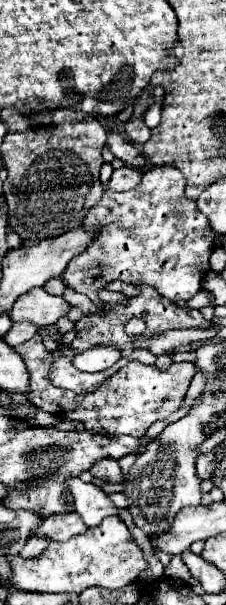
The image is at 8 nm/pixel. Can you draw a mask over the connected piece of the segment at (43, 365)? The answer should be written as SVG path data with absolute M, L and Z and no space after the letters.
M36 334L32 340L16 346L16 352L22 356L22 360L30 372L28 400L34 406L38 406L40 410L46 410L54 416L60 416L60 418L80 420L86 426L86 430L92 434L106 430L108 436L120 436L120 434L130 434L134 438L144 436L152 422L166 418L168 414L176 412L182 406L186 390L190 386L190 380L196 374L196 366L190 362L172 364L166 372L158 370L156 366L128 362L112 378L108 378L100 386L100 390L86 394L86 396L78 396L74 392L54 388L50 384L50 380L46 378L46 372L52 366L54 358L52 358L52 352L46 350L40 334Z

